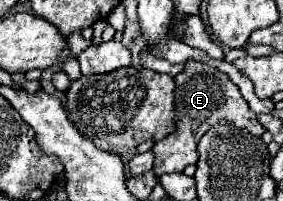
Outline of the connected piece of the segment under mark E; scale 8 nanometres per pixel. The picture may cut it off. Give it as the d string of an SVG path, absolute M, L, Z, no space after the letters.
M189 59L185 63L185 69L173 77L175 79L175 131L157 141L151 149L151 153L157 157L153 173L161 177L163 173L183 171L187 165L197 161L197 143L199 139L219 121L227 121L237 129L245 129L251 135L261 137L263 127L257 121L257 115L251 111L243 95L239 93L239 87L219 69L209 67L207 63Z

